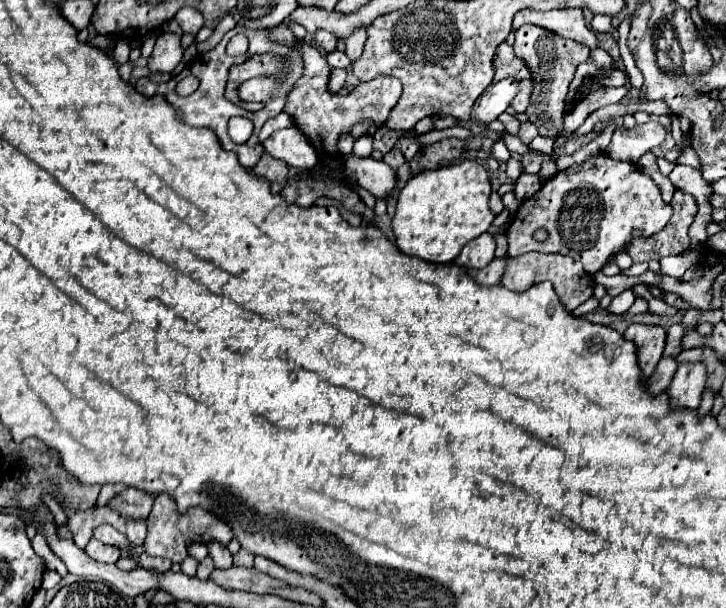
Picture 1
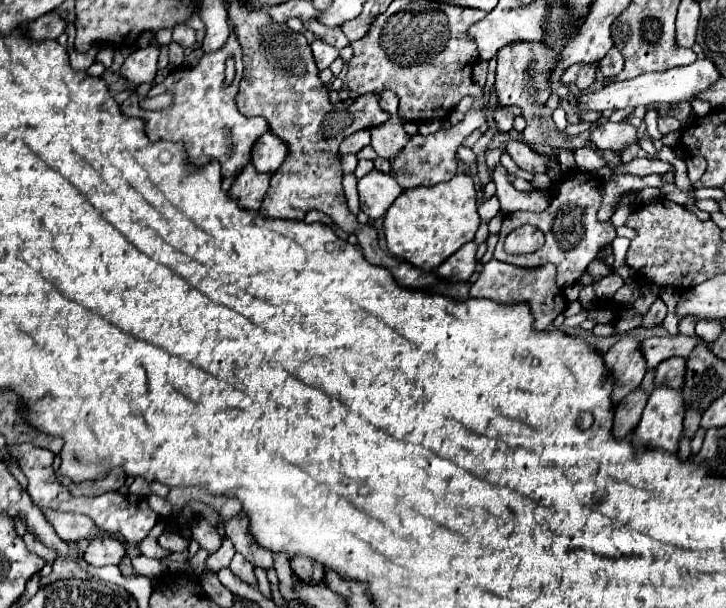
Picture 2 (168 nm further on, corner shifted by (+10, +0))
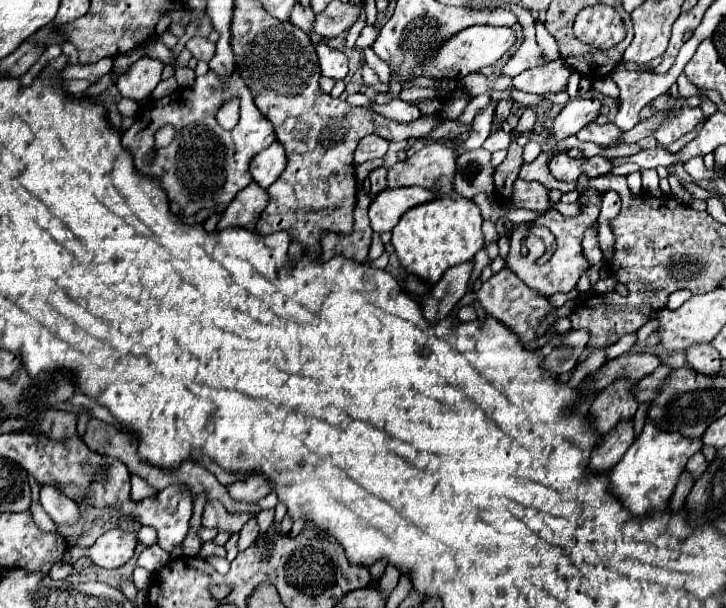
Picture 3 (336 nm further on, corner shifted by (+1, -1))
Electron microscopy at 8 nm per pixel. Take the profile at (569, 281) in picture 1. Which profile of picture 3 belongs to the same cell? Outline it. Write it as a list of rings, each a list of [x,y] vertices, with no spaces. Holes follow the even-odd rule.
[[[504,267],[504,269],[498,271],[498,273],[494,273],[488,281],[482,283],[482,287],[480,287],[478,291],[470,291],[466,297],[463,297],[458,302],[449,316],[456,318],[458,309],[460,309],[461,306],[471,304],[472,301],[478,301],[478,303],[482,305],[482,309],[486,311],[486,315],[496,317],[498,321],[502,321],[504,325],[508,325],[512,331],[516,331],[524,343],[536,341],[536,339],[538,339],[536,331],[538,331],[538,327],[542,325],[544,317],[546,317],[548,313],[556,311],[556,307],[548,301],[546,295],[538,293],[538,291],[532,289],[532,287],[526,287],[526,283],[522,283],[522,279],[518,279],[518,275],[516,275],[512,269],[508,269],[508,267]]]

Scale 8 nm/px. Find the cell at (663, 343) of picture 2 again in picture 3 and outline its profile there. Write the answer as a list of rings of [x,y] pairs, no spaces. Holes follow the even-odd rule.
[[[628,353],[614,361],[610,361],[598,375],[596,375],[596,389],[604,389],[616,377],[630,377],[632,381],[640,381],[642,377],[654,373],[654,369],[662,363],[658,355],[652,353]]]

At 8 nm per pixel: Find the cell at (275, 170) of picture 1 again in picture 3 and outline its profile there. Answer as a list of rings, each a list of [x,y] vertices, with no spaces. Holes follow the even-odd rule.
[[[252,181],[226,207],[226,211],[222,213],[222,219],[218,223],[218,229],[230,227],[230,225],[254,229],[256,221],[258,221],[258,217],[266,205],[268,205],[268,191]]]

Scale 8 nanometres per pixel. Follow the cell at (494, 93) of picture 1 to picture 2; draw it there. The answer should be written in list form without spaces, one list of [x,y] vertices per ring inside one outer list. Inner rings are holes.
[[[473,108],[465,114],[465,120],[455,124],[449,130],[437,130],[429,136],[413,136],[405,148],[391,160],[391,176],[407,190],[417,186],[433,186],[439,182],[449,182],[457,172],[457,146],[477,128],[481,128],[487,122],[487,110],[485,108]]]

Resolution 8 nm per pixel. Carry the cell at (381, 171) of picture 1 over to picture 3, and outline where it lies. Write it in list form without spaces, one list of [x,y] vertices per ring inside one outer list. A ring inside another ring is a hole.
[[[394,187],[380,191],[370,203],[370,223],[378,233],[392,231],[400,217],[420,203],[434,199],[432,191],[424,187]]]

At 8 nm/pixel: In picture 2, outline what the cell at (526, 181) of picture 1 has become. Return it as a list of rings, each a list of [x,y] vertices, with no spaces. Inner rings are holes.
[[[496,195],[478,206],[478,214],[481,222],[489,223],[500,211],[500,203]]]

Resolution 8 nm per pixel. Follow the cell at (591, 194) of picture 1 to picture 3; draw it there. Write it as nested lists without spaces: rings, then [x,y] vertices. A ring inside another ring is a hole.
[[[588,205],[588,207],[582,207],[580,209],[580,215],[574,215],[574,217],[566,217],[554,209],[550,209],[542,219],[536,219],[532,223],[522,223],[518,227],[514,227],[512,231],[512,243],[510,243],[510,251],[508,251],[508,257],[506,257],[506,265],[528,285],[528,287],[534,287],[536,291],[542,291],[544,295],[554,295],[554,293],[568,293],[576,287],[580,275],[588,269],[588,259],[584,257],[584,251],[582,251],[582,239],[584,239],[584,233],[586,229],[590,229],[596,219],[598,219],[598,213],[600,213],[600,205]],[[532,225],[544,225],[548,227],[554,237],[556,237],[556,251],[552,255],[552,261],[544,263],[544,265],[534,265],[534,263],[528,263],[526,257],[520,255],[520,241],[522,237],[528,235],[528,229]]]

